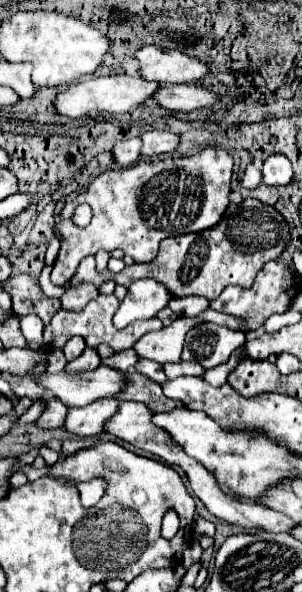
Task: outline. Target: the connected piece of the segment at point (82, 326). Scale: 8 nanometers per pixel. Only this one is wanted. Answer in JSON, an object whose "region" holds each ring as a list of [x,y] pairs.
{"region":[[[99,295],[97,299],[89,301],[81,311],[69,311],[69,309],[63,309],[63,307],[61,307],[61,309],[53,315],[53,321],[45,327],[45,335],[43,335],[45,345],[47,345],[47,347],[53,347],[53,349],[63,349],[63,345],[65,345],[71,337],[79,335],[79,337],[85,339],[85,343],[87,343],[89,347],[97,347],[97,345],[101,345],[101,343],[107,343],[107,345],[111,345],[115,351],[123,351],[123,349],[131,349],[145,333],[163,329],[163,323],[161,323],[161,319],[157,319],[157,317],[147,319],[147,321],[135,321],[135,323],[127,325],[127,327],[121,329],[121,331],[115,329],[111,319],[113,319],[113,315],[115,315],[115,311],[117,311],[119,305],[120,301],[115,295]]]}

